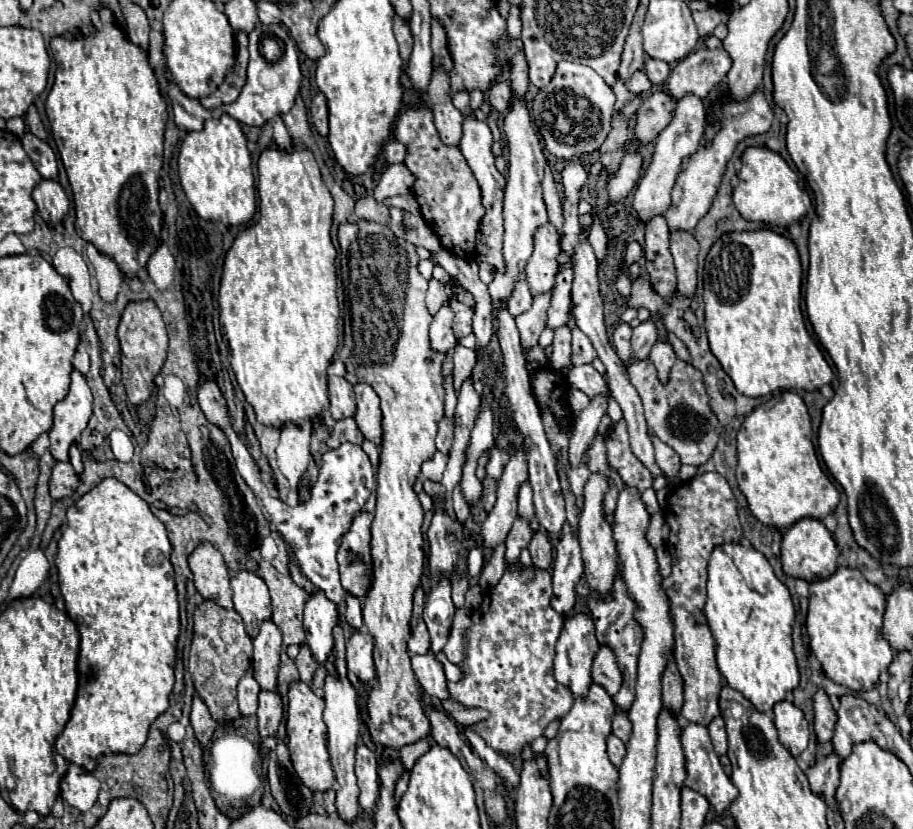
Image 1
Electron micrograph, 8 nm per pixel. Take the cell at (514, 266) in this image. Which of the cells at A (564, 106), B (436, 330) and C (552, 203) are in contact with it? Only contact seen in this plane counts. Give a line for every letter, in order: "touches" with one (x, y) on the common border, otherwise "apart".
A: touches (531, 120)
B: apart
C: touches (542, 194)

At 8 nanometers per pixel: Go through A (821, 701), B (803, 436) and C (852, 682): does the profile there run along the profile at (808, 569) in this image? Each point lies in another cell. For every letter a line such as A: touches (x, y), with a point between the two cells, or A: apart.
A: apart
B: touches (802, 518)
C: touches (826, 577)

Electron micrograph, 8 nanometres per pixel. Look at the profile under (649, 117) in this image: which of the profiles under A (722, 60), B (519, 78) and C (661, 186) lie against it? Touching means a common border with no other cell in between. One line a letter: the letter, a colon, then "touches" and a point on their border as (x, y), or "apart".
A: touches (671, 94)
B: apart
C: touches (668, 123)

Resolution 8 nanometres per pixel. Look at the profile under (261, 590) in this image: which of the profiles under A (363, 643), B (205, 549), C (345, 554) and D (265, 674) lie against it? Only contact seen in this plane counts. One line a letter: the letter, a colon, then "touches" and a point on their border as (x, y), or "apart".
A: apart
B: touches (232, 590)
C: apart
D: touches (260, 626)

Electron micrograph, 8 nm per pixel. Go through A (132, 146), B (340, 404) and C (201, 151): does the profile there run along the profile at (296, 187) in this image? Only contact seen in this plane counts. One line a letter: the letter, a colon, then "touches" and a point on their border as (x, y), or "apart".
A: apart
B: touches (327, 393)
C: touches (255, 187)

